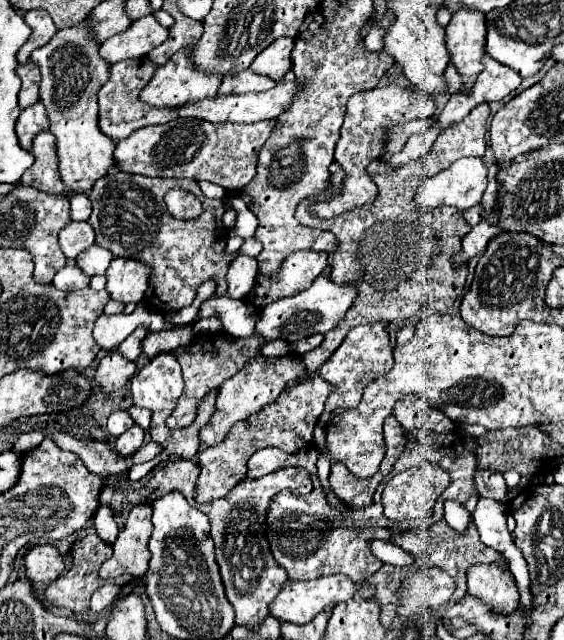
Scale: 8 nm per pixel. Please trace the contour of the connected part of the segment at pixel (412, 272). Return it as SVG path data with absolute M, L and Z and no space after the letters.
M488 103L476 105L460 123L454 123L454 125L442 129L428 153L424 153L420 159L416 159L416 161L412 161L408 165L402 165L400 169L392 169L384 159L370 163L366 173L378 185L380 193L378 193L374 203L370 203L370 205L366 205L362 209L350 211L348 215L340 215L340 217L336 217L332 221L324 221L324 219L318 219L318 217L308 213L308 205L312 205L312 199L306 197L304 201L300 201L300 205L296 207L296 213L294 213L296 221L300 225L306 225L306 227L328 229L340 241L340 249L332 257L332 273L330 273L332 281L340 283L340 285L352 283L358 289L356 301L352 303L352 307L348 309L344 319L334 329L330 329L326 333L322 345L302 355L304 357L304 367L308 369L304 379L310 379L310 377L316 375L320 365L340 347L340 343L344 341L348 331L354 329L356 325L360 325L360 323L376 323L376 321L396 321L396 319L400 319L400 323L404 323L416 311L420 311L420 307L424 307L424 305L428 305L428 309L432 309L432 311L446 313L456 303L456 299L462 295L464 285L466 285L466 267L462 267L460 271L452 269L452 261L450 259L452 259L454 253L460 251L460 241L470 231L470 225L464 221L462 213L456 207L440 207L440 209L434 209L434 211L426 211L426 209L422 209L416 203L414 195L416 195L416 189L420 187L420 181L440 173L442 169L452 165L456 159L482 155L482 147L486 147L484 133L486 133L486 119L488 119L488 115L490 115Z

